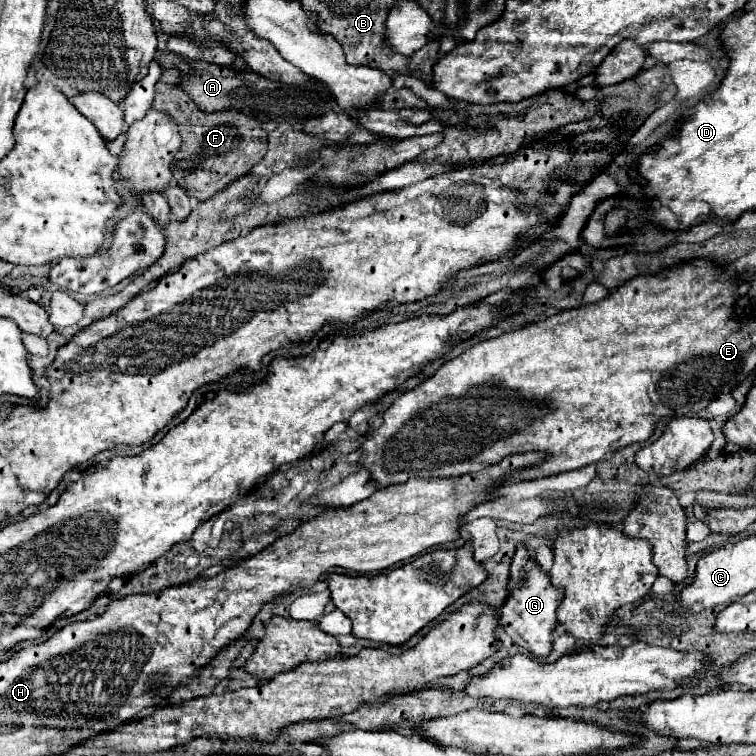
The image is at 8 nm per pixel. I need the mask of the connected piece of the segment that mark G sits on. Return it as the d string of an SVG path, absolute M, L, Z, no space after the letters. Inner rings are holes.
M519 546L513 564L511 564L511 580L509 580L509 596L507 602L499 608L499 618L503 630L509 634L513 644L529 650L537 658L545 658L551 654L551 632L557 624L557 606L561 604L561 590L553 588L549 582L549 574L545 574L537 564L535 558L525 550L525 546Z

